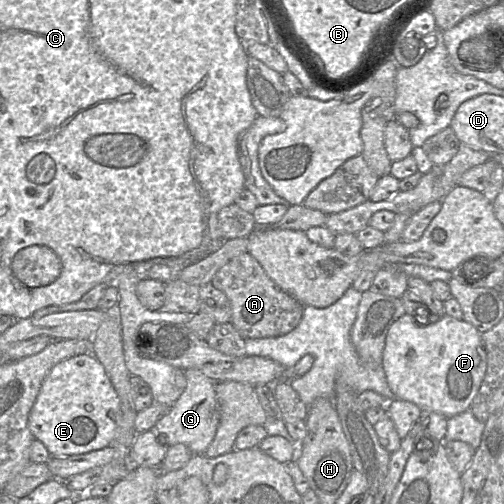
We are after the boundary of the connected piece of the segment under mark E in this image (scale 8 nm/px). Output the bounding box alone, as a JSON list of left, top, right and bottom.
[28,353,120,456]

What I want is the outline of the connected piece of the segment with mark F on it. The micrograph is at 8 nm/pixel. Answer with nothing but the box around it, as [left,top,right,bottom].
[382,313,487,418]

